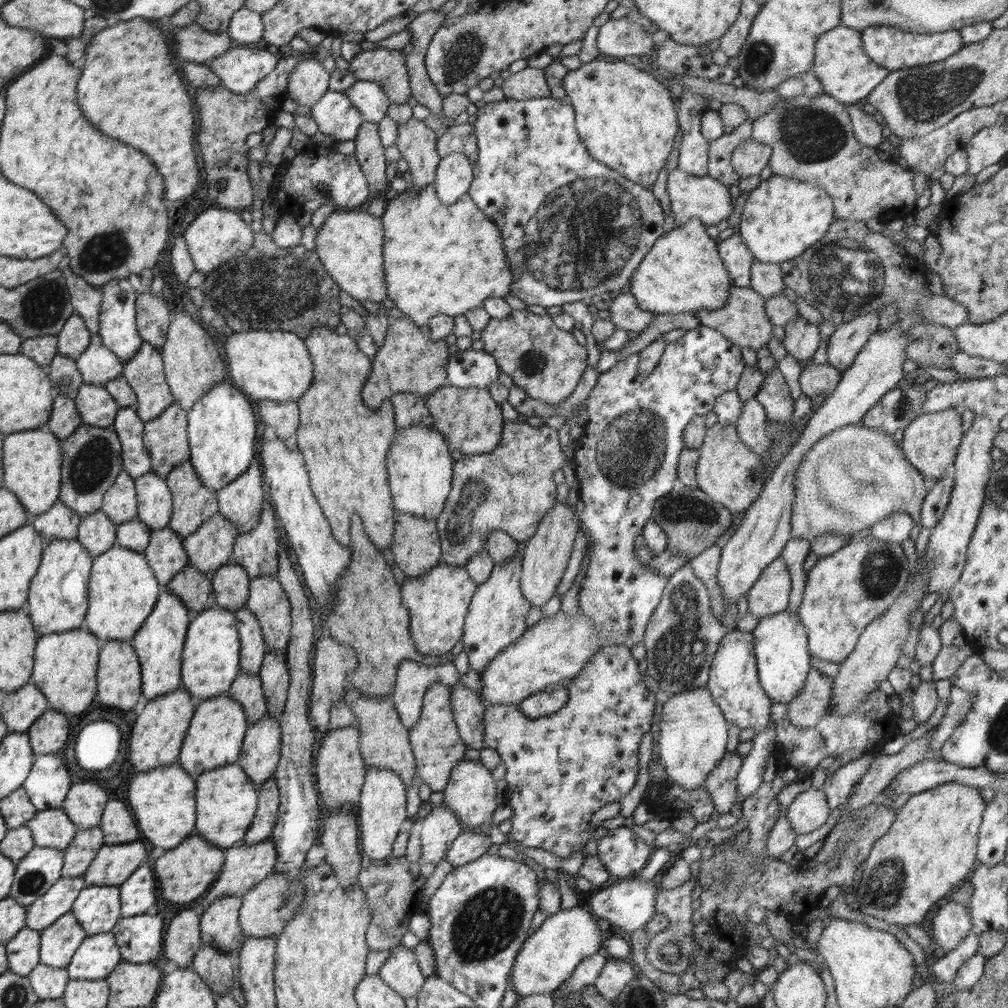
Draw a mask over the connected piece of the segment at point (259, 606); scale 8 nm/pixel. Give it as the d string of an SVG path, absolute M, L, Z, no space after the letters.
M277 575L256 578L250 582L245 606L260 621L267 652L286 652L292 631L292 616L287 596Z

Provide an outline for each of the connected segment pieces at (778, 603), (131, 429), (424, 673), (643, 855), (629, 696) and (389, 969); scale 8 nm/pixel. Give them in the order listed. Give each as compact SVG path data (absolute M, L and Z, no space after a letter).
M780 557L776 558L764 568L754 586L750 588L747 598L748 612L756 620L764 620L766 616L787 611L791 588L788 568Z
M120 407L112 428L121 442L123 469L133 478L151 472L152 463L148 449L144 446L145 422L133 407Z
M403 660L397 668L392 694L396 712L402 724L410 730L420 718L423 697L428 688L436 683L456 686L459 673L452 662L441 665L423 665L416 661Z
M627 827L608 830L597 841L597 857L612 878L628 878L649 862L654 847L646 844Z
M608 645L596 651L595 655L591 656L591 659L585 664L585 667L566 686L568 702L560 710L548 716L530 718L514 702L512 704L493 704L492 706L485 707L483 714L484 746L496 750L500 755L501 762L506 766L505 778L508 783L506 803L512 808L512 815L509 818L510 822L512 822L512 830L507 834L509 840L518 842L518 844L522 844L522 846L528 848L544 848L544 850L549 850L552 854L560 856L560 858L566 858L570 854L581 852L580 848L582 848L582 844L586 845L588 840L594 837L593 832L596 830L590 827L590 818L592 818L594 812L608 802L619 801L626 793L629 793L636 782L636 776L638 776L640 741L643 734L651 732L650 727L653 722L654 707L656 706L655 693L650 692L642 678L643 674L638 671L638 660L632 656L628 647Z
M402 944L390 949L389 956L377 975L402 998L418 999L425 979L413 949Z

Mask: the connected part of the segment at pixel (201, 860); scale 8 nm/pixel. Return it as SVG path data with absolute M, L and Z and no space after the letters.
M196 833L186 838L178 846L167 849L163 856L151 859L153 873L160 882L161 895L170 904L188 904L196 901L217 879L225 861L222 848L203 840Z

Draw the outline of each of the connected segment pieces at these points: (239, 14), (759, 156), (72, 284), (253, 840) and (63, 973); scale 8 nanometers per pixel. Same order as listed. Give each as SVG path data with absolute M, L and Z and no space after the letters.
M243 6L232 16L227 28L228 36L235 43L252 44L262 40L264 23L260 12L254 12Z
M746 140L732 152L731 165L741 177L760 174L772 156L772 149L753 140Z
M63 263L59 269L65 278L75 314L82 317L92 335L97 334L102 300L100 287L91 286L81 276L74 274L67 263Z
M271 776L257 791L258 802L254 820L244 836L243 844L258 844L270 839L277 821L279 790L275 778Z
M38 963L27 976L39 999L58 999L64 994L69 976L65 968L54 968Z

